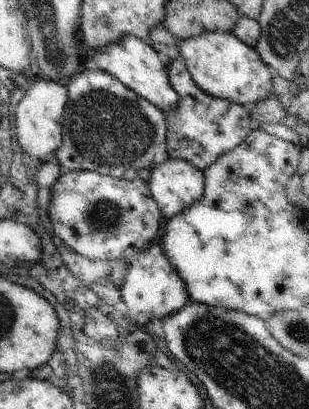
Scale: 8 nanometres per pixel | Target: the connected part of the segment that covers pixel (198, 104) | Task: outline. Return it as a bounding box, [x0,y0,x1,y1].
[166,57,252,171]

